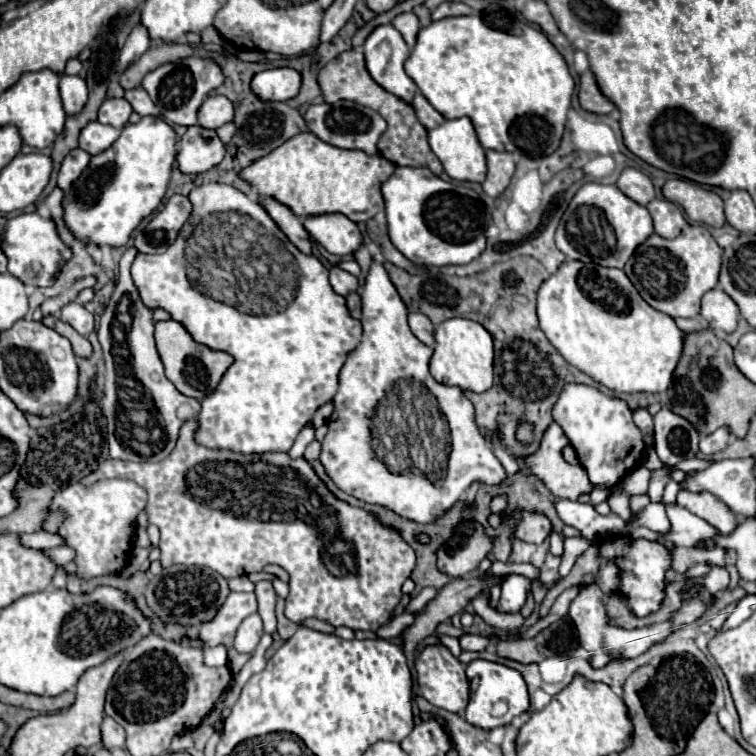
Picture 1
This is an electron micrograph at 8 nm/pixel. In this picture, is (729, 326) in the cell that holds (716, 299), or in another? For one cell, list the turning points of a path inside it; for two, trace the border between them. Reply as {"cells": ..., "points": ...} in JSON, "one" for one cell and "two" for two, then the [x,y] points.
{"cells":"one","points":[[717,313]]}

